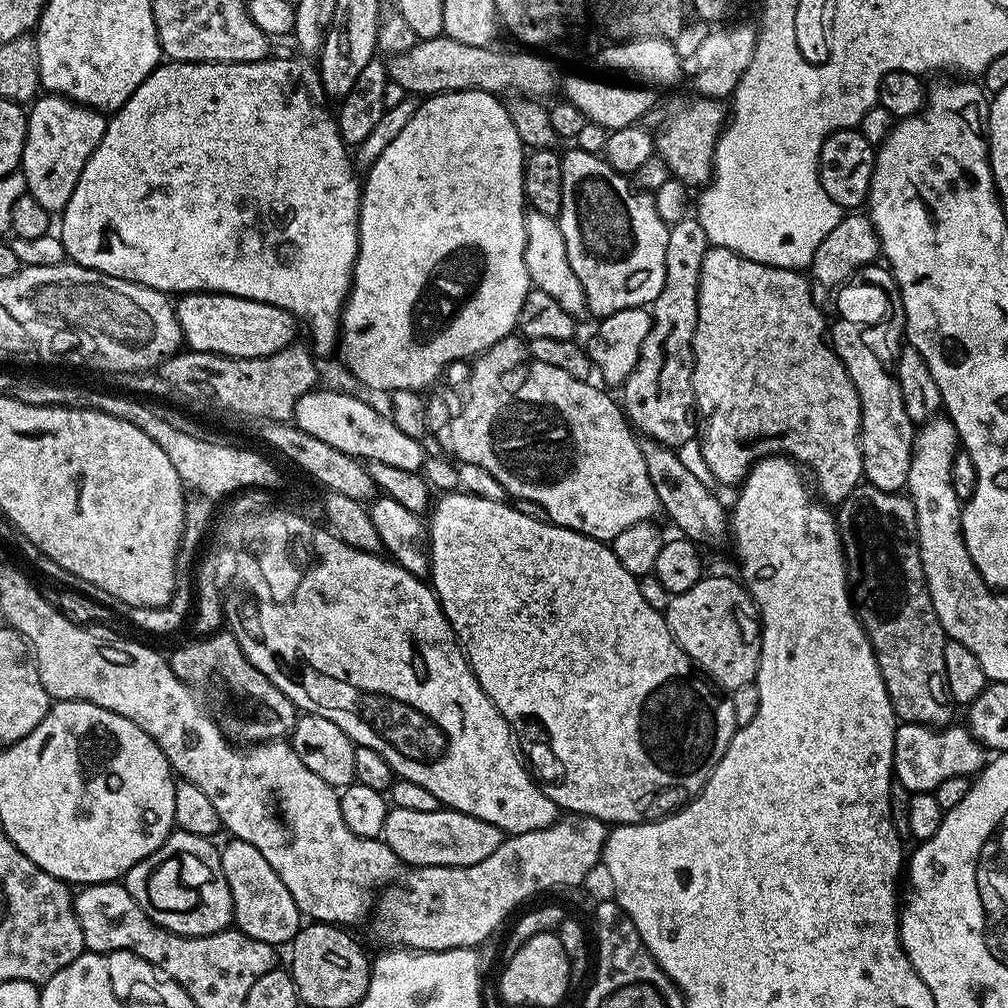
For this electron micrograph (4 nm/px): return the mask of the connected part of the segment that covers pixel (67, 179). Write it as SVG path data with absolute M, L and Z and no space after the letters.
M57 94L37 95L31 104L32 109L29 107L26 112L28 129L20 159L24 187L27 195L46 206L48 212L60 214L66 202L70 202L70 194L74 194L74 186L78 186L90 154L94 154L98 142L102 142L108 120L105 113Z

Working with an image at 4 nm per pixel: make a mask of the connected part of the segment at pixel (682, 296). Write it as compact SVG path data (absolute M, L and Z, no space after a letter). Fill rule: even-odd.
M685 218L671 225L666 242L666 282L662 282L662 294L650 306L652 325L650 334L646 334L646 342L640 347L640 357L630 374L628 381L622 385L624 415L639 433L649 436L673 450L683 449L683 444L693 443L698 432L698 413L694 398L694 330L698 322L698 286L702 274L702 258L706 258L710 245L706 238L706 230L695 218Z

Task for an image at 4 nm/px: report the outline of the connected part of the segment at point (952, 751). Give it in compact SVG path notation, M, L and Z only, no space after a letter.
M901 723L894 734L892 770L895 783L906 786L911 793L935 793L936 787L946 782L946 778L971 777L979 773L986 763L985 749L972 737L967 727L956 727L929 728L927 724Z

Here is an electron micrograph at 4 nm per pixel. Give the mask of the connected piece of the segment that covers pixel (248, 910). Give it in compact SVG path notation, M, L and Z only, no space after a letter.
M235 838L227 842L228 845L220 848L220 861L222 874L226 874L226 886L230 886L235 927L250 938L258 938L258 942L273 946L291 945L292 939L300 933L302 917L294 898L290 898L290 890L286 890L282 878L274 874L274 866L270 866L250 842Z

